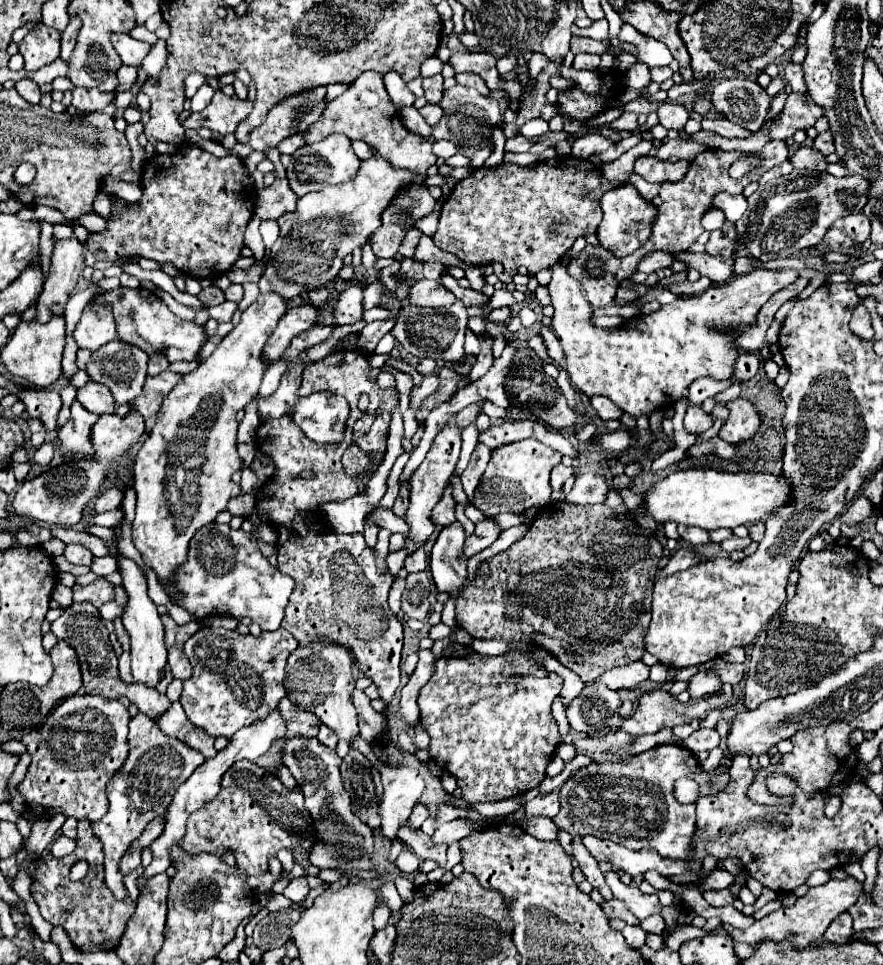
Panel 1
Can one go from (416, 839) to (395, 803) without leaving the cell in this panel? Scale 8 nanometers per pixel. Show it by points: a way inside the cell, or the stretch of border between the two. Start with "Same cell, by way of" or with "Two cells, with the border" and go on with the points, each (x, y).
Two cells, with the border (399, 839), (398, 828), (400, 827), (401, 823), (408, 821)

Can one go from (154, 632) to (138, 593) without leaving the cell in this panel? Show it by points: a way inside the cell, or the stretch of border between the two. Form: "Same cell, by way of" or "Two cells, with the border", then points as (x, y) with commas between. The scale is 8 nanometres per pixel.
Same cell, by way of (143, 613)

